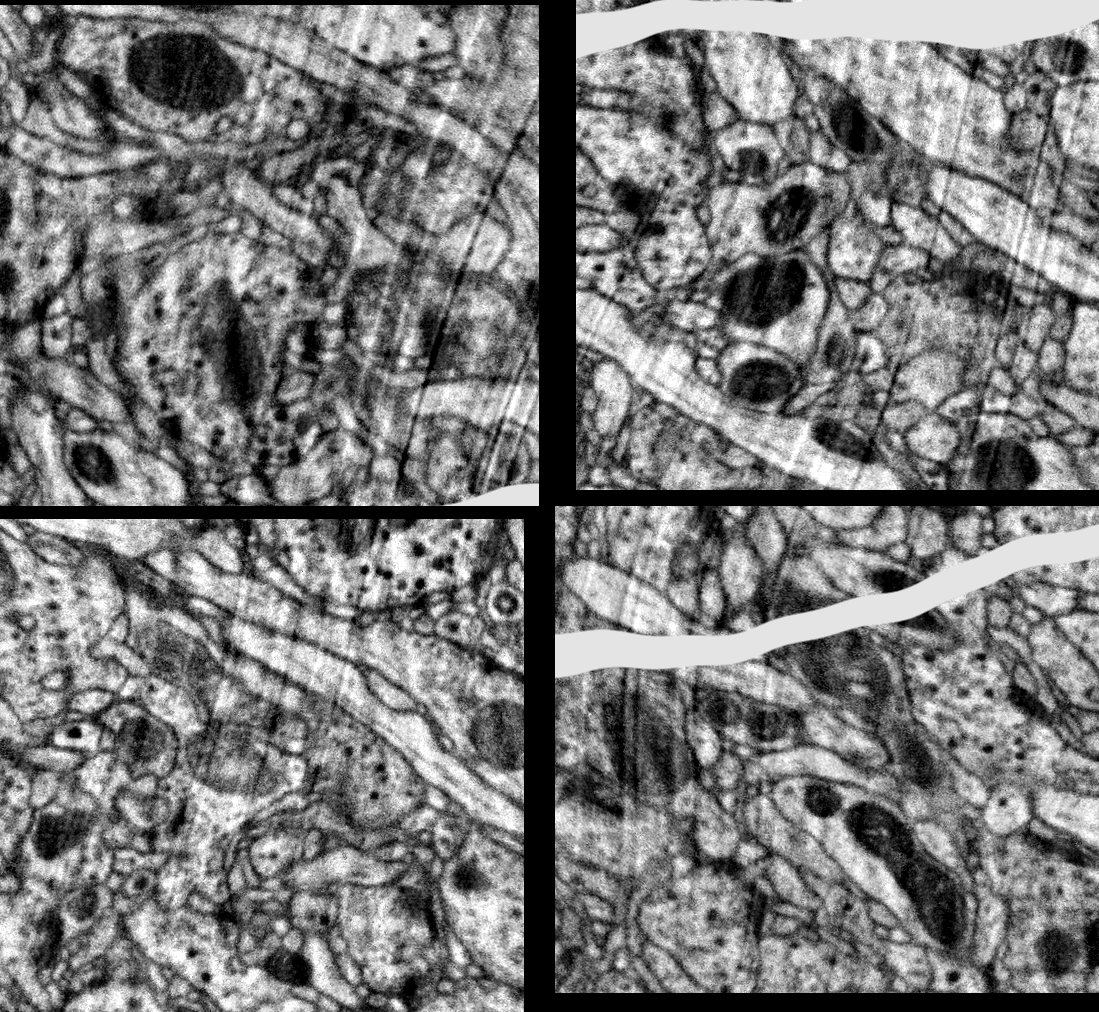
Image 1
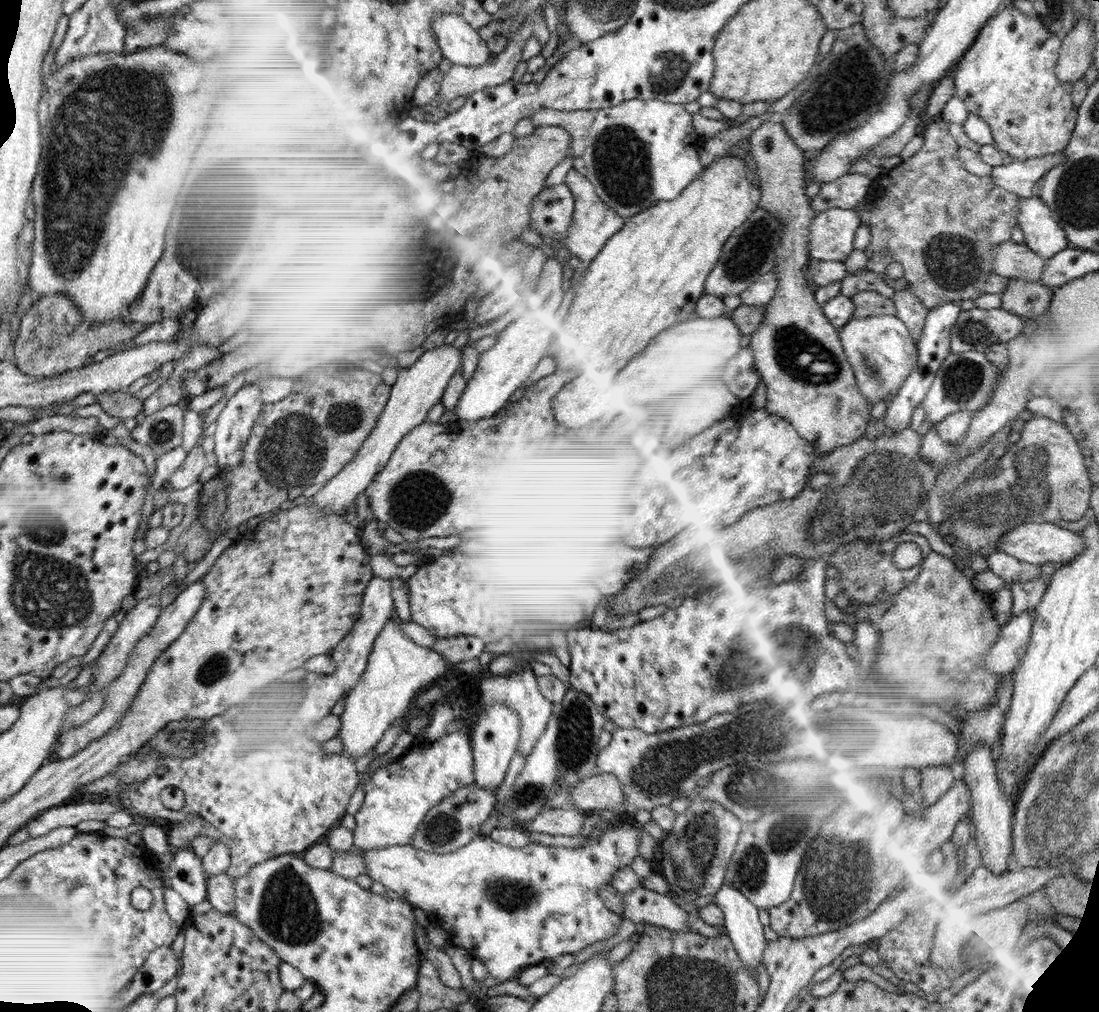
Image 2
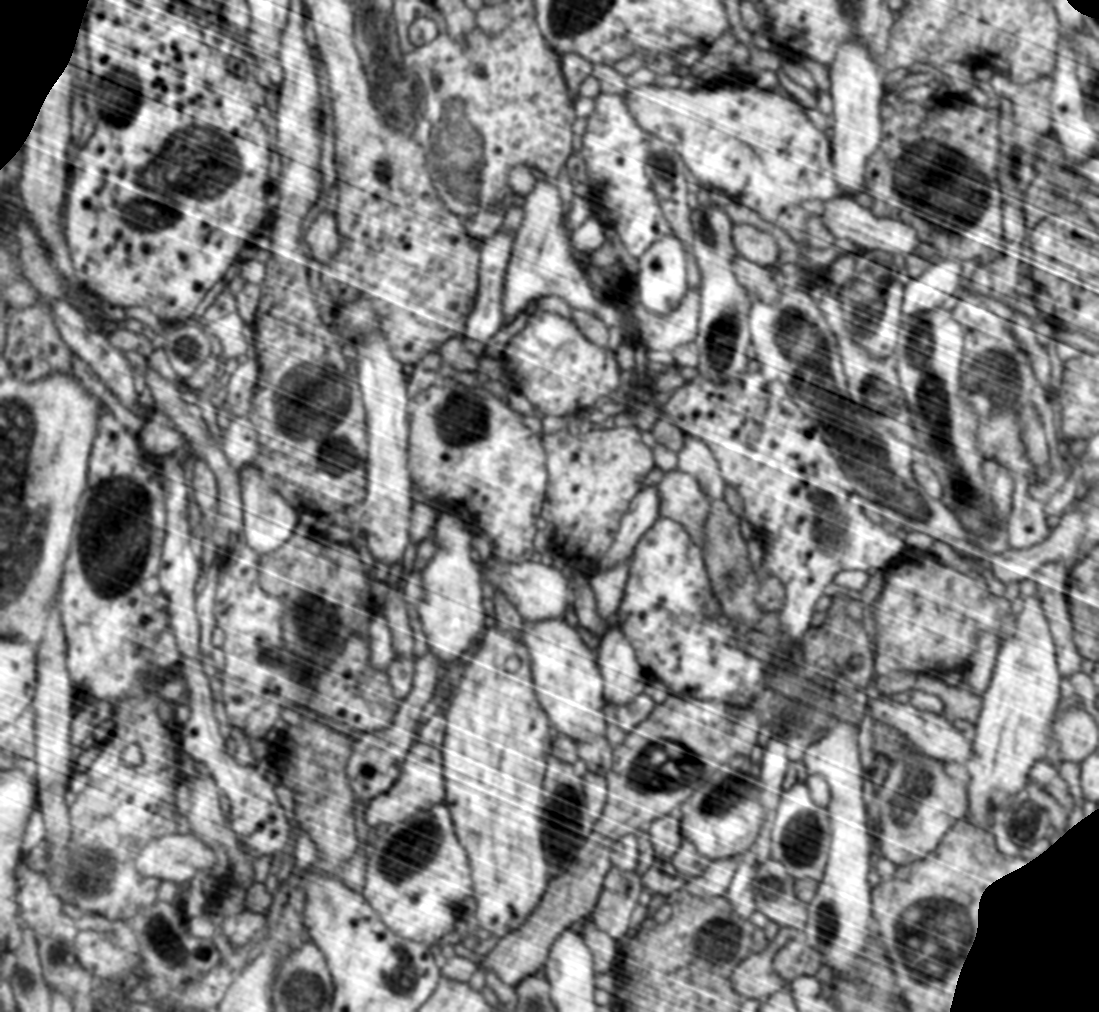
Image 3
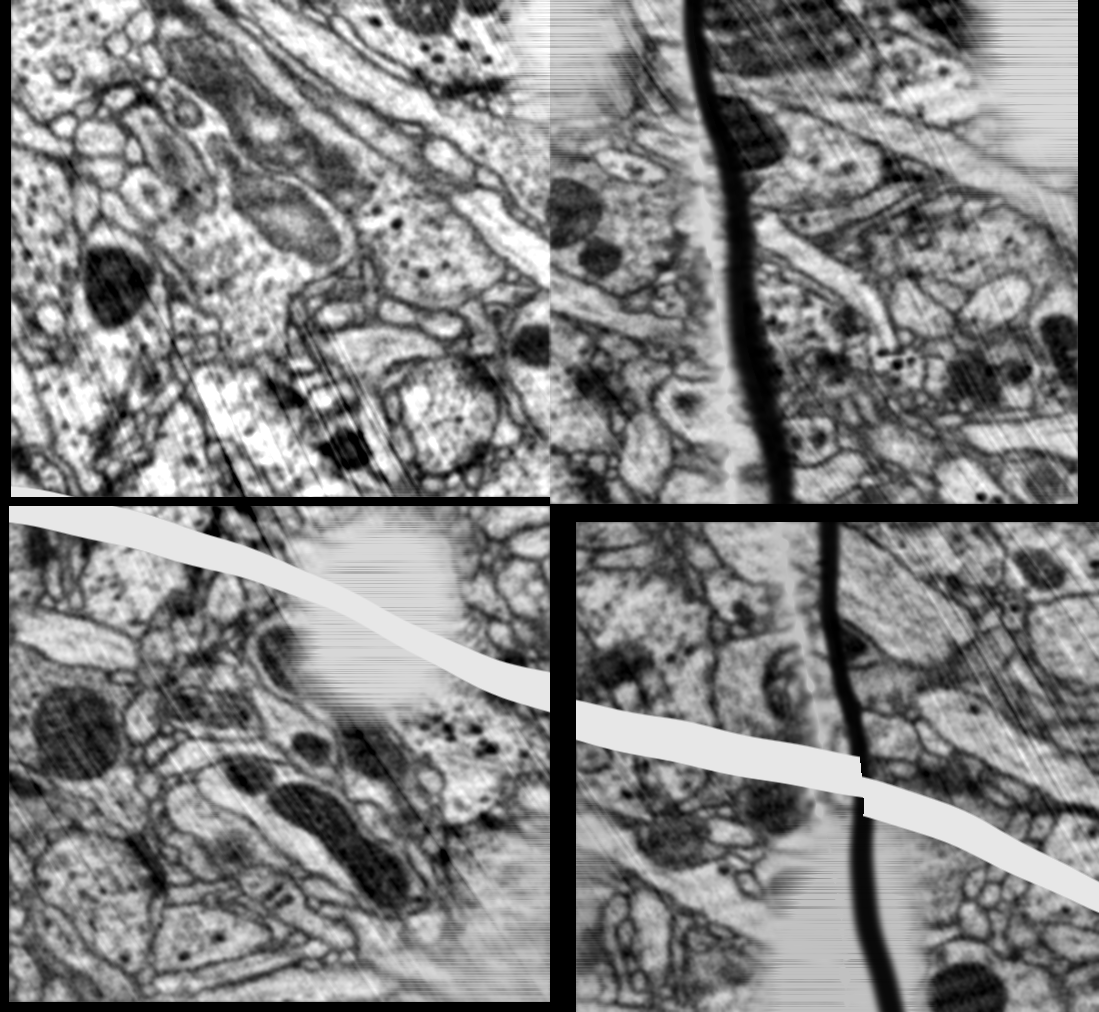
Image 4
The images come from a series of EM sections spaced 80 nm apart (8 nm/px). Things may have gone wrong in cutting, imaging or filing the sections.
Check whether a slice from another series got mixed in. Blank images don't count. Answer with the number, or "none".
none

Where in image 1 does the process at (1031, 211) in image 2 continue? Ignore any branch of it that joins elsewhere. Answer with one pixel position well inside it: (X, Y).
(932, 439)

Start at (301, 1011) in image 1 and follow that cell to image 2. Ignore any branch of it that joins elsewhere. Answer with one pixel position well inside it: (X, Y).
(497, 737)

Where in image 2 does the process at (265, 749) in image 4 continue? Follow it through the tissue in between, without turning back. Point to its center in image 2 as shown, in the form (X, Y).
(746, 931)

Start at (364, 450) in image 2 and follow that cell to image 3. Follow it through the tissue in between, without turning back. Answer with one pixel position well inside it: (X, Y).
(386, 521)

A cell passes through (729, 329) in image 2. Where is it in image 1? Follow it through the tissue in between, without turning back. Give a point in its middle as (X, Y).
(748, 70)

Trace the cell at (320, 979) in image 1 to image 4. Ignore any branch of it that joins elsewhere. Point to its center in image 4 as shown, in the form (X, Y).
(369, 353)

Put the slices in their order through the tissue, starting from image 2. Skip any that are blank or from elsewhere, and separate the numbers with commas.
2, 3, 4, 1

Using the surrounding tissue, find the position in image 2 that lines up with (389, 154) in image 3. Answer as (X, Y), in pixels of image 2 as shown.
(203, 689)

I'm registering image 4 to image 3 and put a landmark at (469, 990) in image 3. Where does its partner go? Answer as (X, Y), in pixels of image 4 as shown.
(1026, 633)

